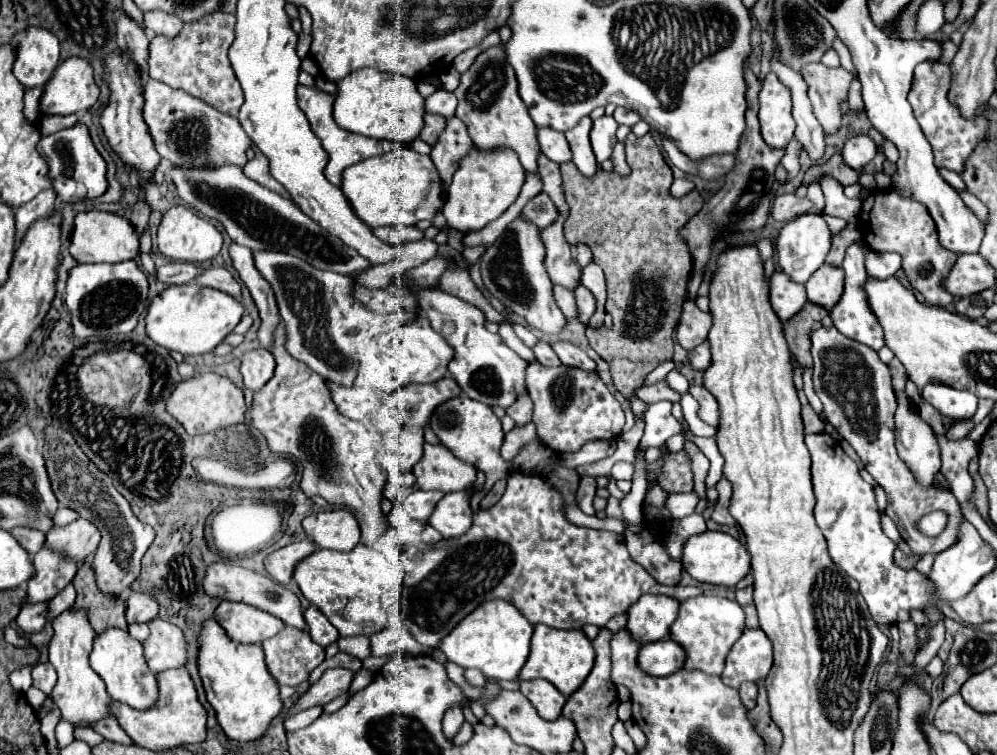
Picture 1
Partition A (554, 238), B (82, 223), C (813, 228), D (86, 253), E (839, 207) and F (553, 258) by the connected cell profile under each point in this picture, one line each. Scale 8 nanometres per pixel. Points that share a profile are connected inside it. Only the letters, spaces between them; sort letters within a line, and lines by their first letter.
A F
B D
C
E

